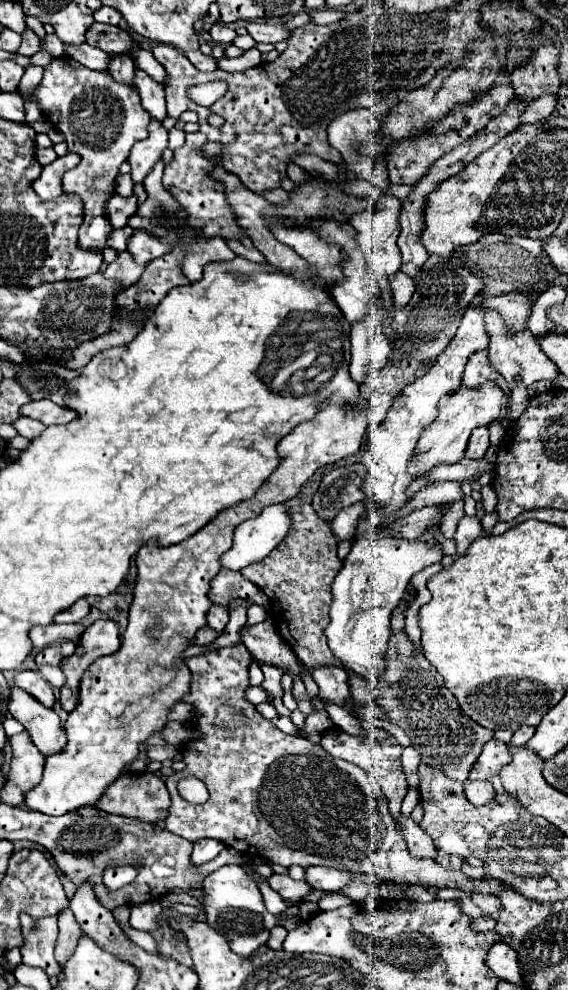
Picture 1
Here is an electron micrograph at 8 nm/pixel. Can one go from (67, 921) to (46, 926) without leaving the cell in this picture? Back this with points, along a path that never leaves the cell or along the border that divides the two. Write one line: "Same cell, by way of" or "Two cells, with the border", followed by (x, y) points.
Two cells, with the border (57, 916), (58, 937), (54, 954), (56, 960), (60, 964), (62, 964)

